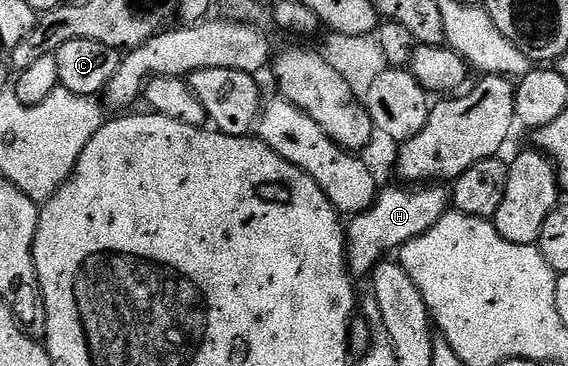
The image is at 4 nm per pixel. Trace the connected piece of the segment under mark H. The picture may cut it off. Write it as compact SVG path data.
M396 183L390 189L382 188L377 194L377 200L373 202L372 207L362 213L352 214L345 225L345 259L349 263L349 272L354 278L368 278L372 274L373 268L377 262L382 260L392 251L400 250L401 246L407 244L411 239L431 231L443 215L450 212L451 193L444 184L441 183L422 183L416 187L406 187L404 184Z

